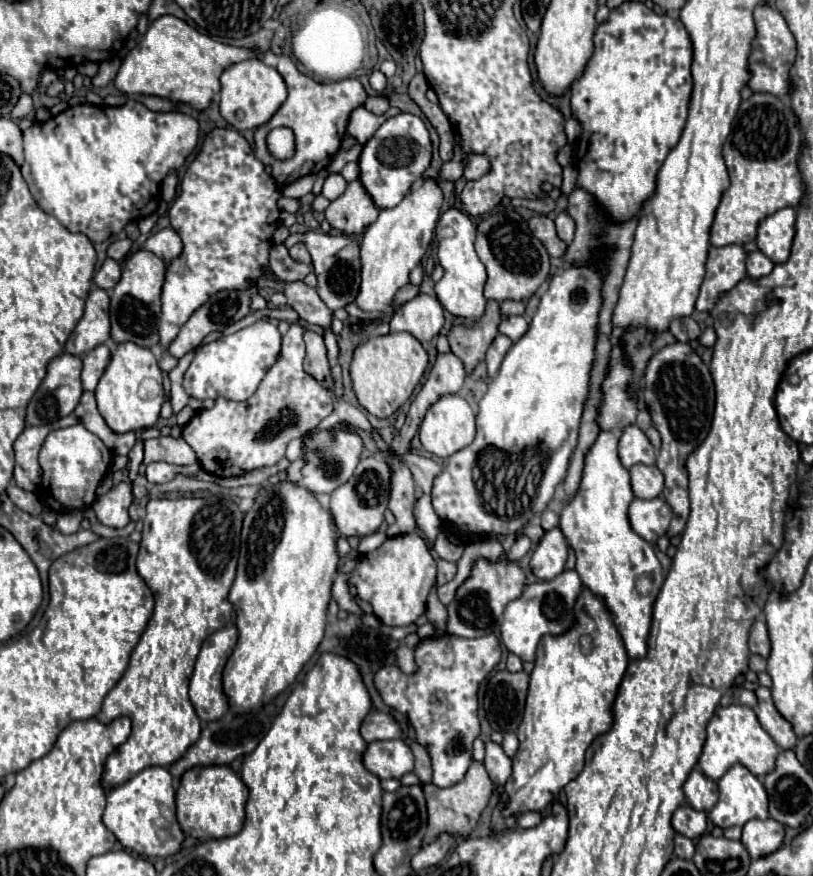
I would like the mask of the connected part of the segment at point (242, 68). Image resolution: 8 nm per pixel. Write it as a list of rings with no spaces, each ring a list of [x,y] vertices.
[[[246,59],[228,67],[222,73],[220,83],[220,113],[238,131],[258,129],[260,125],[268,123],[278,107],[286,101],[286,83],[282,75],[274,67],[264,65],[260,59]]]

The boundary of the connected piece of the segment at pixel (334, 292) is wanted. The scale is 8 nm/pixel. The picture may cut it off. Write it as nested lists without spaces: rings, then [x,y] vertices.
[[[304,233],[304,235],[296,235],[296,243],[302,241],[306,245],[306,249],[312,255],[312,265],[314,265],[314,273],[318,277],[318,295],[320,299],[332,309],[342,309],[346,303],[354,301],[358,287],[360,287],[360,249],[358,243],[344,233],[336,233],[336,235],[328,235],[328,233]]]

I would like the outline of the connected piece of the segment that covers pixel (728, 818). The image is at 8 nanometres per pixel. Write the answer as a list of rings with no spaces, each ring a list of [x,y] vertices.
[[[734,765],[726,771],[726,775],[718,781],[720,799],[714,805],[714,809],[708,813],[710,821],[722,829],[732,825],[744,825],[750,819],[768,819],[768,795],[762,785],[762,781],[752,775],[744,765]]]

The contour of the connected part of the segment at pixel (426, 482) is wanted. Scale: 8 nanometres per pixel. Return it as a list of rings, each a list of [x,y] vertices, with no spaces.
[[[408,453],[404,459],[406,459],[406,465],[412,469],[412,475],[414,475],[418,489],[422,493],[430,495],[432,487],[434,487],[434,479],[442,473],[442,467],[436,461],[422,457],[422,455],[416,455],[416,453]]]

